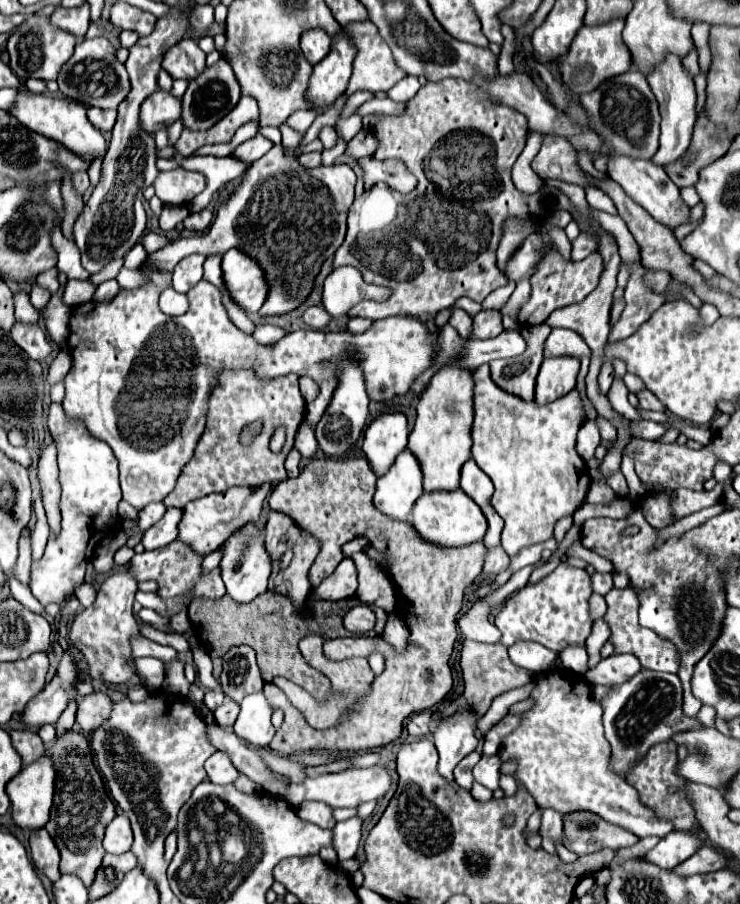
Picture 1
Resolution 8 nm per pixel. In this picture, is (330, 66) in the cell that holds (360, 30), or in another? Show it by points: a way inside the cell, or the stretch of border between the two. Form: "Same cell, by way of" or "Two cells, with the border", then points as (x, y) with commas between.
Two cells, with the border (342, 30), (349, 36), (353, 47), (356, 49), (356, 55), (352, 64), (352, 75), (346, 94)

